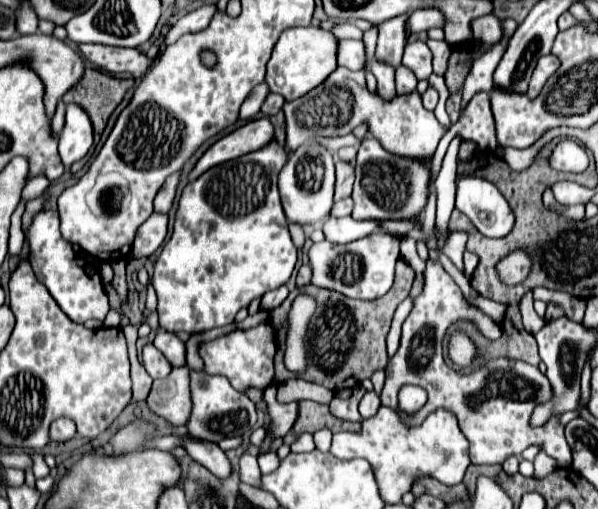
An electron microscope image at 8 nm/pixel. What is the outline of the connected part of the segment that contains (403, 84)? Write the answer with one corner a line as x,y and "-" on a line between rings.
402,65
396,69
396,93
398,95
408,95
408,93
416,91
416,83
418,81
410,69
406,69

